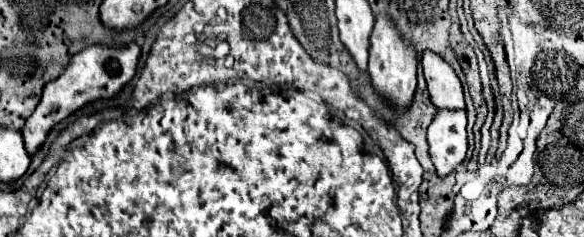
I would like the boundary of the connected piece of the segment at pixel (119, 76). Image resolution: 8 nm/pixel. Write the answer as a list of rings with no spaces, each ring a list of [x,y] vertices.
[[[131,43],[129,47],[123,47],[123,49],[95,45],[95,47],[85,47],[77,55],[73,55],[65,73],[45,85],[39,105],[35,107],[31,117],[25,121],[25,125],[21,129],[25,151],[29,151],[29,155],[35,155],[39,151],[39,147],[45,143],[47,133],[57,123],[61,123],[69,115],[77,113],[85,105],[99,101],[99,99],[117,97],[121,93],[121,89],[133,79],[135,69],[137,69],[137,59],[139,59],[139,47],[135,43]]]

